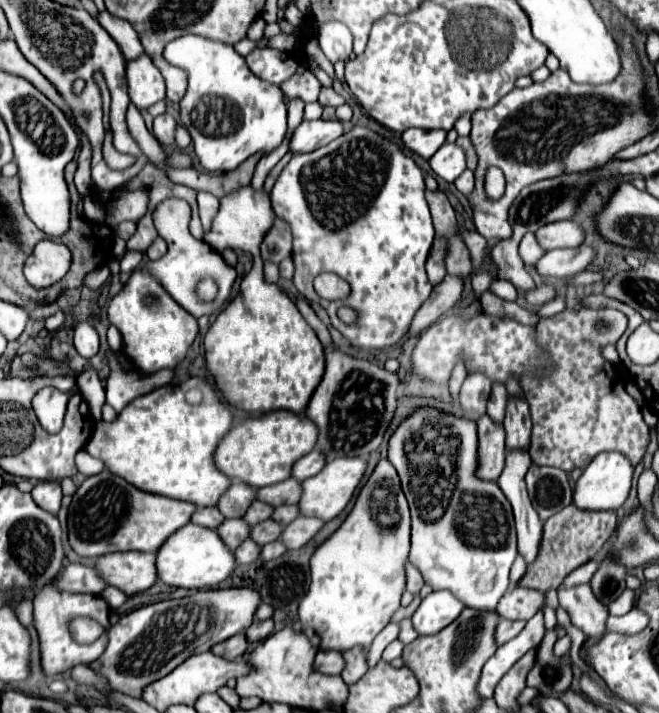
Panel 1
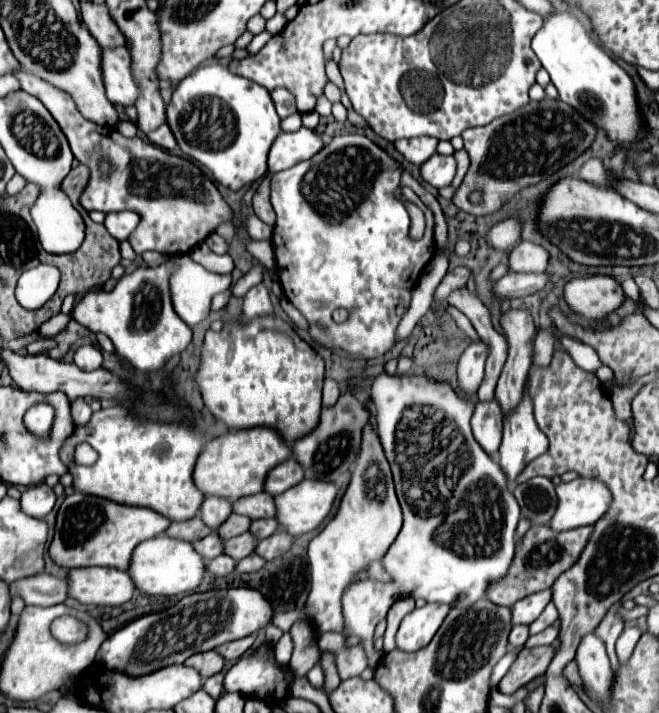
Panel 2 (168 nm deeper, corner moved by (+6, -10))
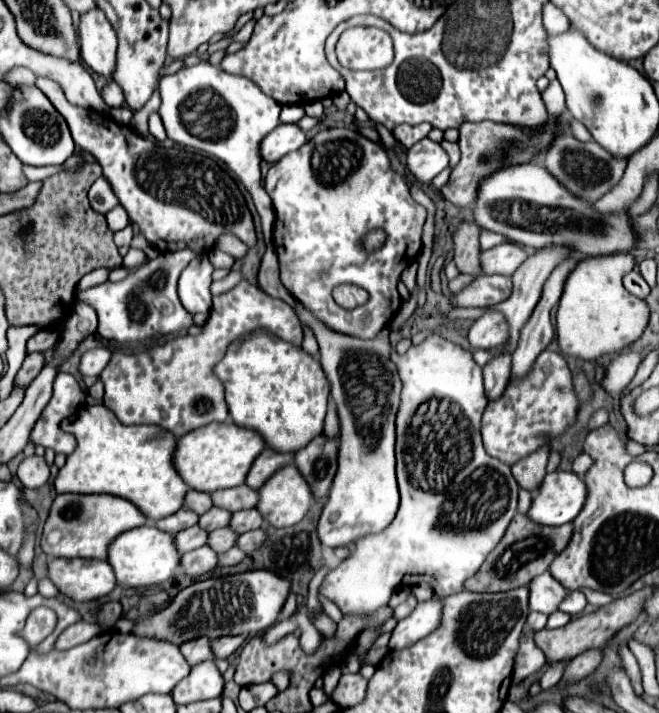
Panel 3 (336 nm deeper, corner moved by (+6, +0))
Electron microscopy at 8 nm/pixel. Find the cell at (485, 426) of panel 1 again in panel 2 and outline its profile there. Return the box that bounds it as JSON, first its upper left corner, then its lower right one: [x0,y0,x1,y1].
[472,399,502,455]

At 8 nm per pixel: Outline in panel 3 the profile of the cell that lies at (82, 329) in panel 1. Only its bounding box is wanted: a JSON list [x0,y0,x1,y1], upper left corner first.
[78,347,112,377]

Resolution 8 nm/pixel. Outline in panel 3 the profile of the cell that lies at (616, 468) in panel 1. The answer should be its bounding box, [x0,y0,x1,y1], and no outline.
[528,471,588,525]

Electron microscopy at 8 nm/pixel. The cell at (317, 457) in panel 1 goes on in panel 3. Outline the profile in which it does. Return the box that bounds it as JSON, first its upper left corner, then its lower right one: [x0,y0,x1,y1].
[246,447,294,489]

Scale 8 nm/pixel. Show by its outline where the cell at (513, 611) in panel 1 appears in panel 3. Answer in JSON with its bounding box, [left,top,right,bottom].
[528,571,568,615]

